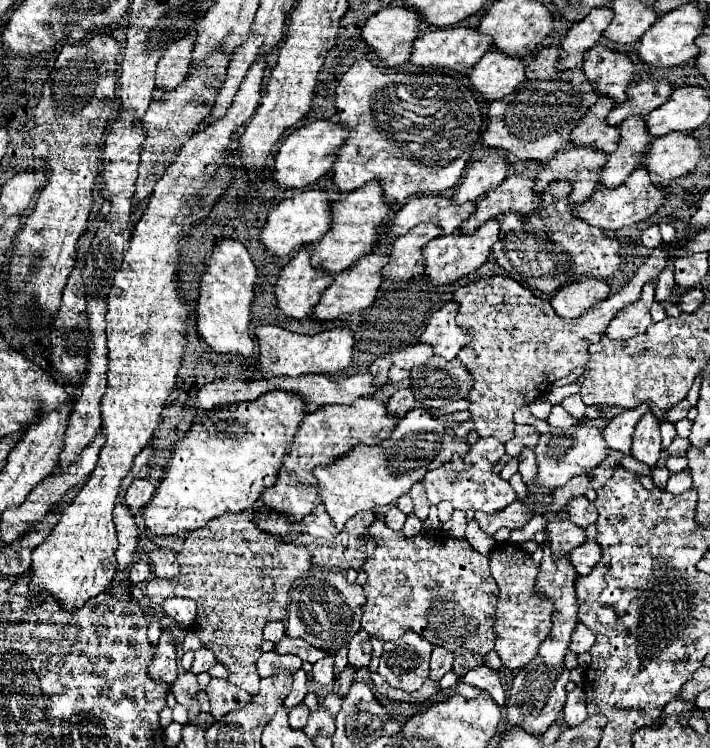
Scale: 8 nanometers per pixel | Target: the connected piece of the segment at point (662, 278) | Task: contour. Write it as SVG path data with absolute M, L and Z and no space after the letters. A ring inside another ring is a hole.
M666 265L666 269L658 275L658 283L656 283L656 301L666 301L672 295L674 289L674 265Z

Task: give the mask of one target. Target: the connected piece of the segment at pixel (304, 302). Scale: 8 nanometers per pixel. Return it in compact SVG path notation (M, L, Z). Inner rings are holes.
M302 249L292 257L276 281L276 299L280 311L288 319L306 319L318 305L322 293L332 285L332 275L314 269L310 263L310 249Z

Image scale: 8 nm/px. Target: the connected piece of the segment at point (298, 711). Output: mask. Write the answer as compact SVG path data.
M300 703L294 709L290 709L290 727L292 729L304 729L306 719L308 719L308 709L306 709L304 703Z

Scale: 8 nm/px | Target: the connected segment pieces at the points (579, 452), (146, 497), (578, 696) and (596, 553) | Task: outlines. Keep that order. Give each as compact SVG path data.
M570 427L570 429L552 429L550 433L540 435L536 445L536 457L540 459L536 485L544 489L556 489L566 485L572 477L584 475L598 467L610 453L602 437L602 429L598 427Z
M136 479L136 481L132 481L132 485L128 487L128 491L124 495L124 505L130 509L132 515L136 515L142 509L142 505L146 505L150 501L154 491L156 491L156 487L152 483L148 483L146 479Z
M576 687L574 691L568 693L566 705L564 705L564 721L568 727L576 727L582 721L586 721L586 703L584 703L584 691L582 687Z
M586 541L570 553L570 563L580 575L588 575L598 561L600 561L600 547L596 541Z

